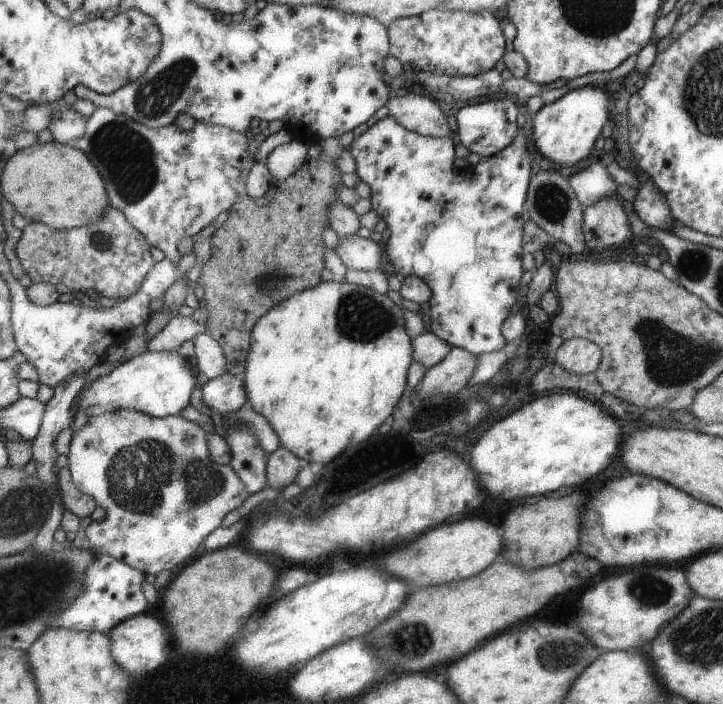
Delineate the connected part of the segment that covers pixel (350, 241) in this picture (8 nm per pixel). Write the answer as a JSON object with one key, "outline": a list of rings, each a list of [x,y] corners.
{"outline":[[[356,233],[338,236],[335,251],[348,269],[371,271],[381,270],[382,246],[373,240],[362,238]]]}

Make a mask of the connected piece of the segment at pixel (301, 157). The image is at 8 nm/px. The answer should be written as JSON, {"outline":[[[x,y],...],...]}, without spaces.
{"outline":[[[292,140],[272,150],[265,163],[274,178],[287,179],[294,174],[307,161],[309,145],[300,140]]]}

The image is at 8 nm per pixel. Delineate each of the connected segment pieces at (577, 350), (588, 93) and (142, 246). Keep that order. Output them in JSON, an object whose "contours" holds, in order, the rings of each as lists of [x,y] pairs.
{"contours":[[[[574,337],[563,341],[556,349],[553,362],[568,372],[587,375],[596,372],[601,364],[601,356],[601,347],[594,341]]],[[[594,86],[569,90],[564,96],[545,104],[533,117],[533,136],[538,152],[558,164],[574,164],[586,158],[598,140],[610,114],[610,98]]],[[[110,207],[99,221],[85,227],[58,230],[46,223],[32,221],[23,231],[16,250],[24,270],[36,283],[64,284],[77,292],[95,290],[108,298],[126,298],[141,288],[147,273],[155,264],[150,255],[151,244],[144,234],[130,224],[125,213],[114,207]]]]}

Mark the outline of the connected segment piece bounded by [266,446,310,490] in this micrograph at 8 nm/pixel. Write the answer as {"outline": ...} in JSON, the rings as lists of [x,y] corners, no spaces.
{"outline":[[[282,446],[278,447],[270,454],[268,460],[268,479],[267,486],[270,488],[280,488],[283,490],[290,483],[294,483],[294,478],[304,466],[310,462],[298,458]]]}

